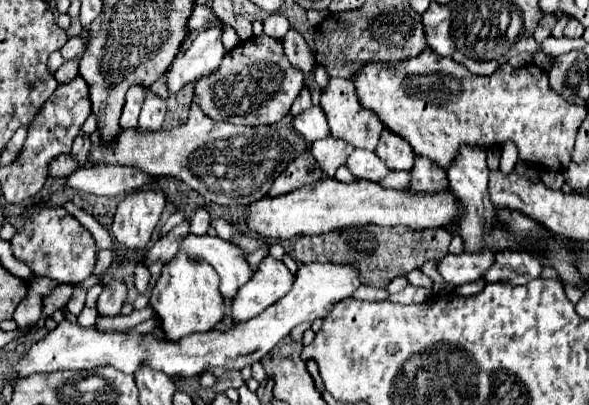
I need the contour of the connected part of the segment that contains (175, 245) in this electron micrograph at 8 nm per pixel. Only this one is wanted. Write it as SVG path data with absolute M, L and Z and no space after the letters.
M183 221L179 225L175 225L163 239L159 239L147 253L147 263L151 265L153 261L161 259L163 263L169 261L177 251L179 251L179 245L181 245L181 237L185 239L185 235L189 235L189 223Z

